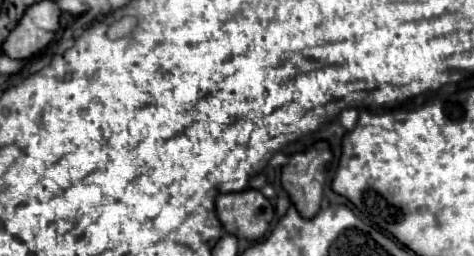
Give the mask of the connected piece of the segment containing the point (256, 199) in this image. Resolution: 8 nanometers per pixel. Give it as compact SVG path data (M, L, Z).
M253 188L243 192L219 194L217 196L217 216L223 228L237 238L259 240L273 220L275 212L271 202Z

